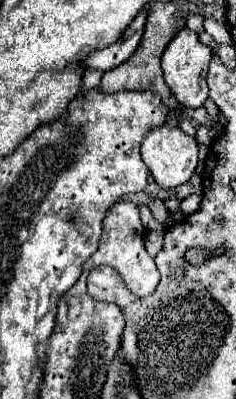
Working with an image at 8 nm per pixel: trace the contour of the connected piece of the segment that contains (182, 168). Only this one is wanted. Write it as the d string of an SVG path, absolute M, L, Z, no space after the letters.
M169 125L153 127L141 143L141 159L149 167L155 183L163 189L175 189L177 185L183 185L191 179L197 167L197 153L199 147L195 137L183 133L179 127L169 127Z

